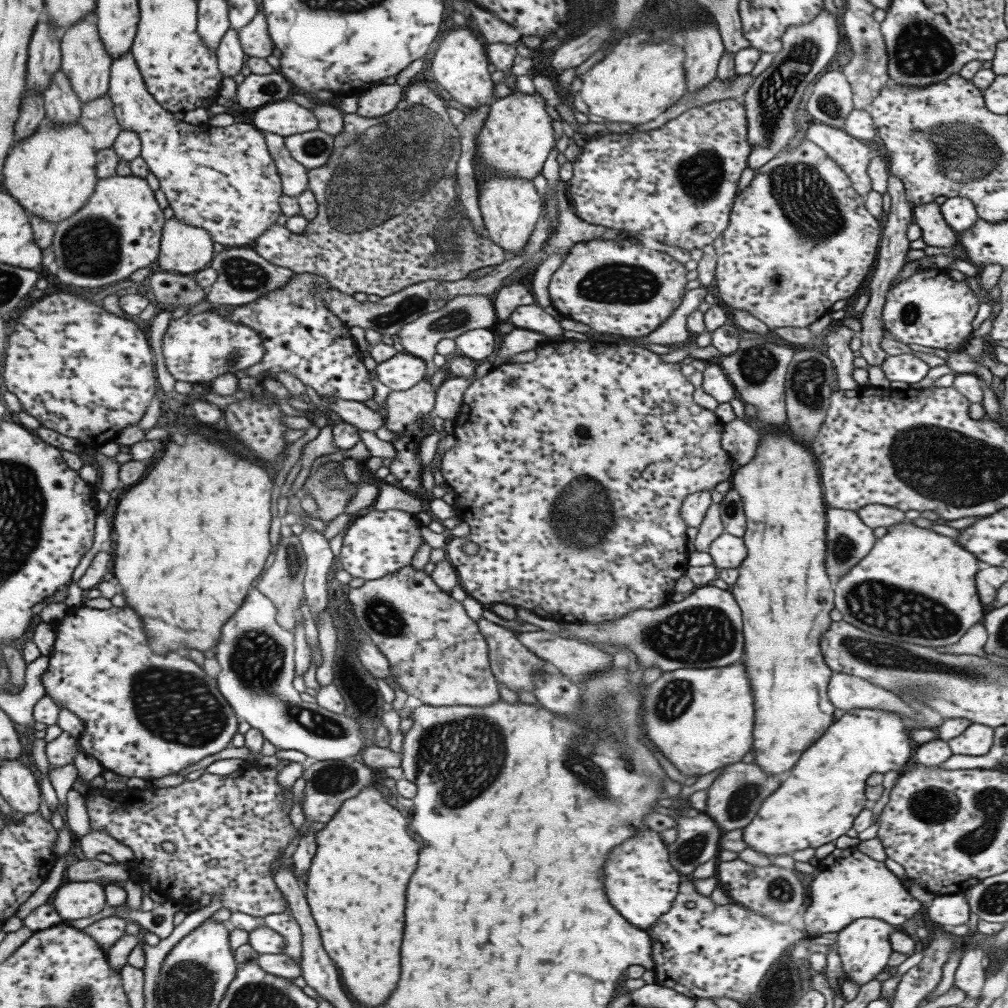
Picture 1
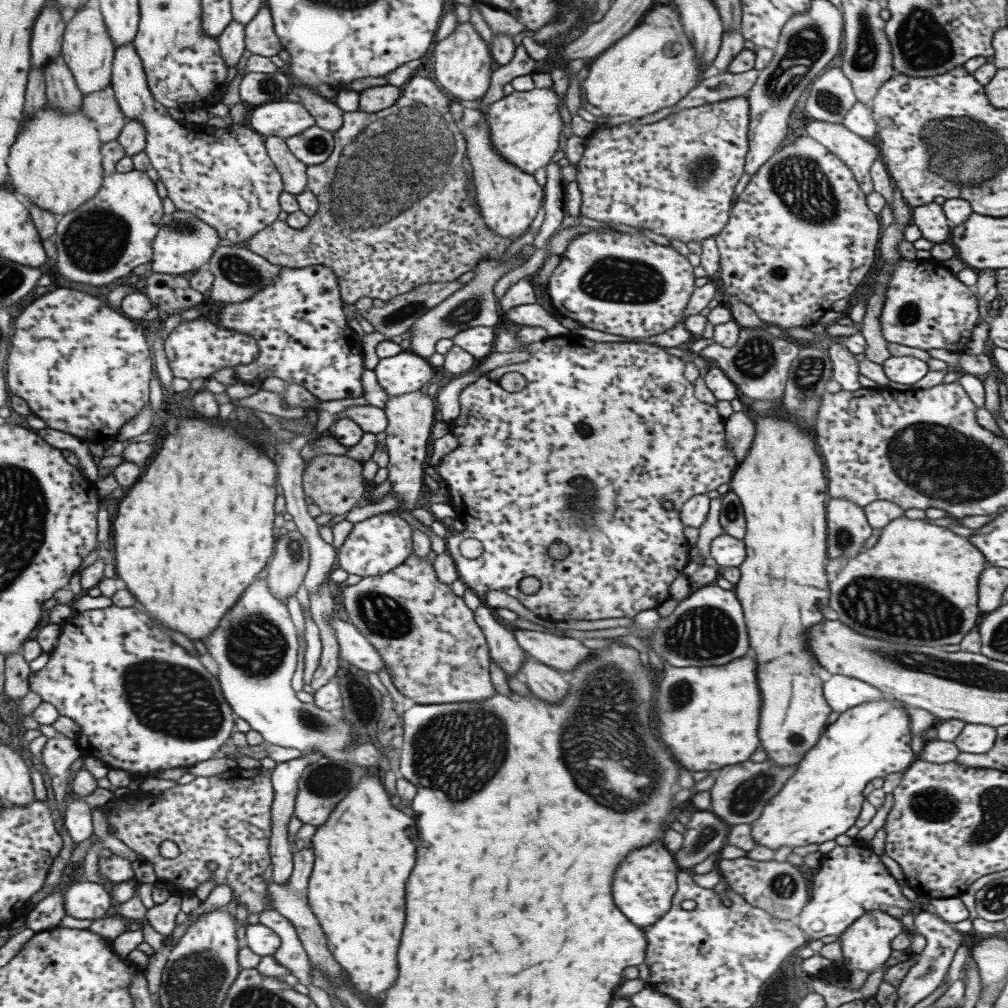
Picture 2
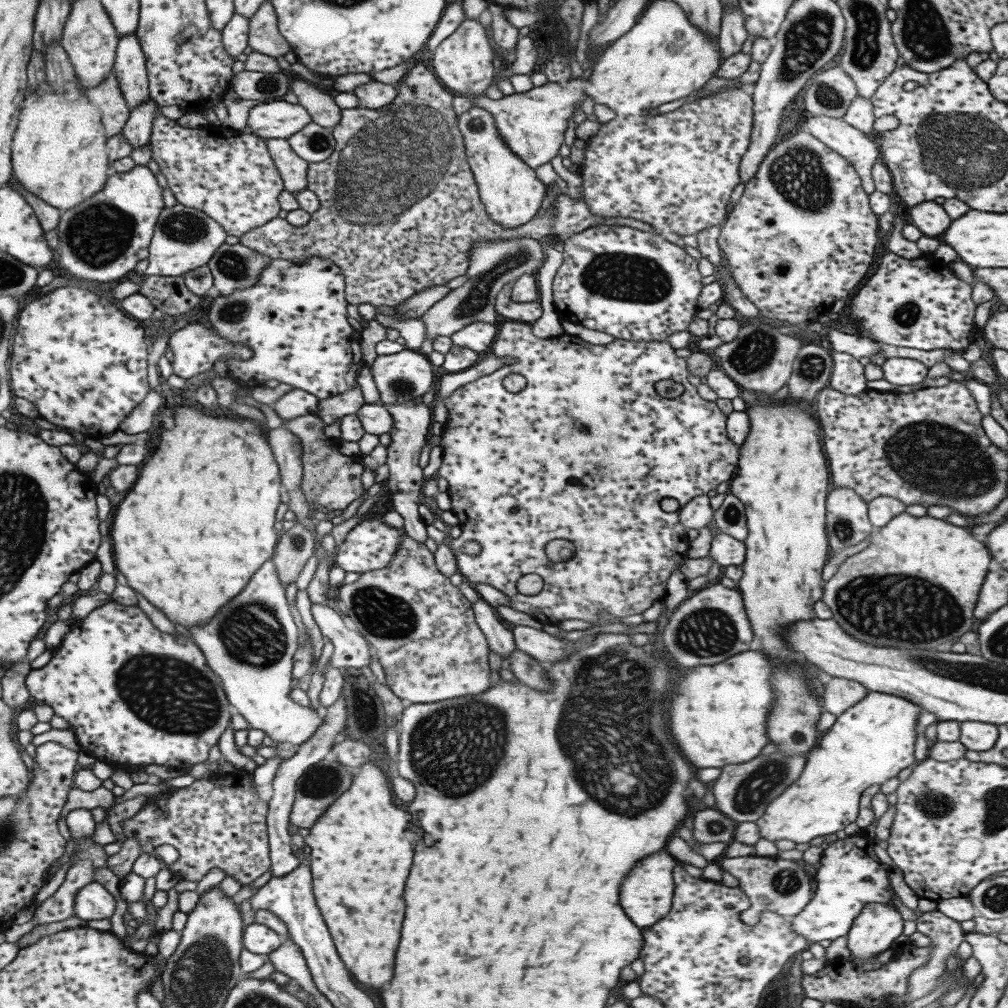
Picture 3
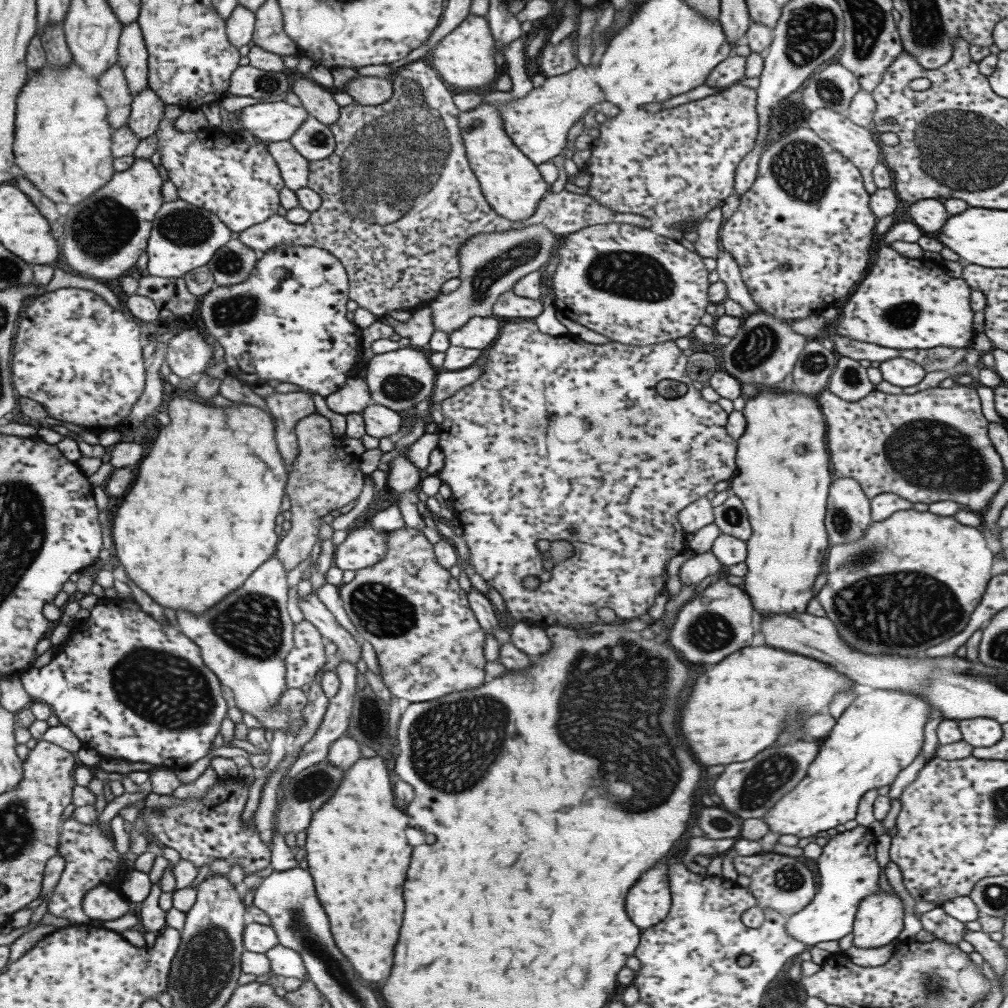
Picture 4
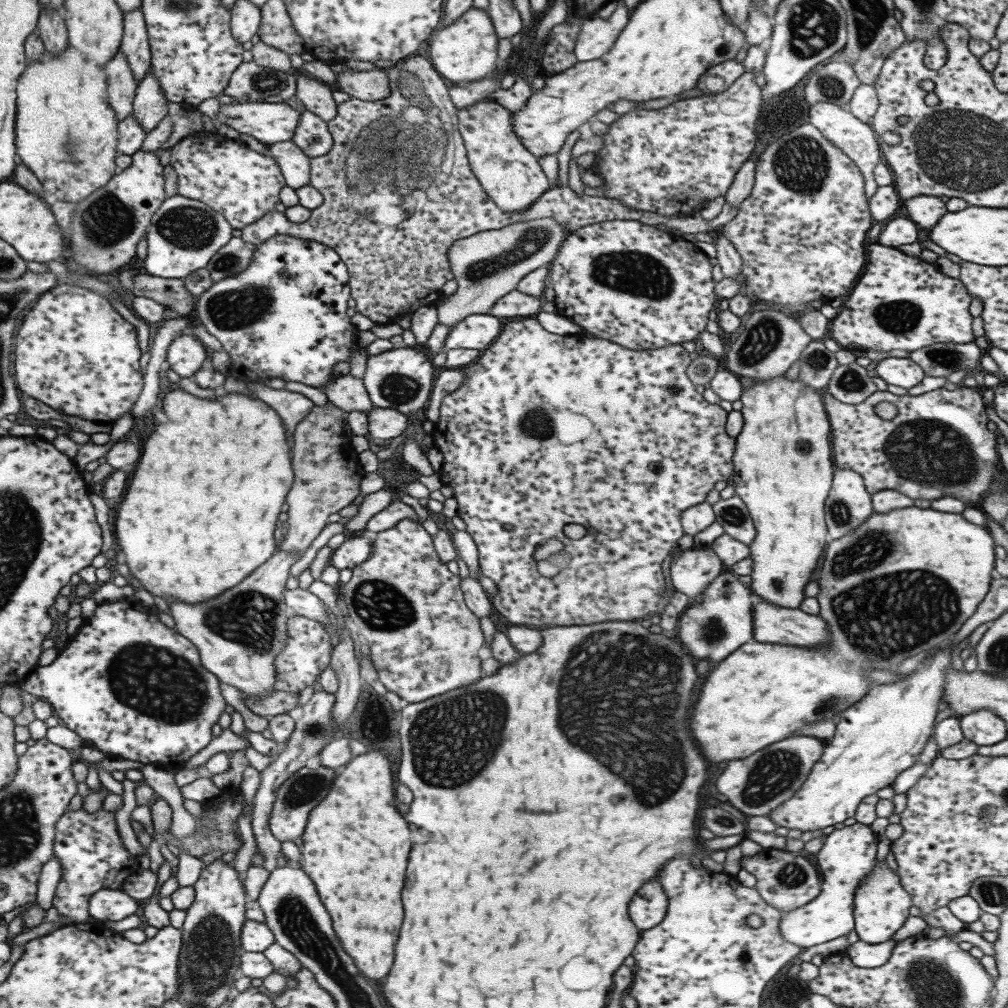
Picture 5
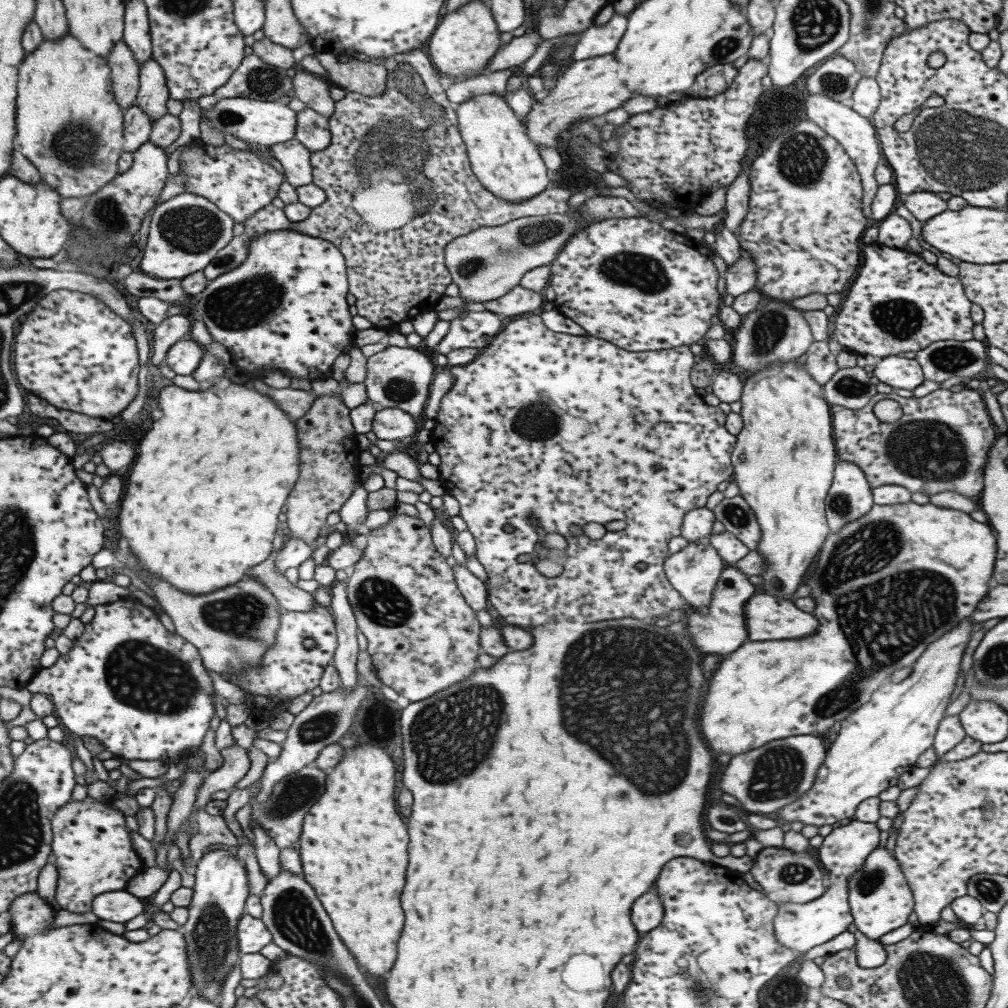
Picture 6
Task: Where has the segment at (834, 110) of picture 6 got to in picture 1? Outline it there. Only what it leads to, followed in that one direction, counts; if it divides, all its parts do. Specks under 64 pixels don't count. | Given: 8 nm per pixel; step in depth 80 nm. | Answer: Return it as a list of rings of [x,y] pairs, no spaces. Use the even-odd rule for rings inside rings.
[[[810,122],[804,138],[822,148],[827,156],[846,172],[859,196],[865,196],[872,189],[866,173],[870,161],[869,146],[862,144],[855,137],[848,136],[842,129],[817,122]]]

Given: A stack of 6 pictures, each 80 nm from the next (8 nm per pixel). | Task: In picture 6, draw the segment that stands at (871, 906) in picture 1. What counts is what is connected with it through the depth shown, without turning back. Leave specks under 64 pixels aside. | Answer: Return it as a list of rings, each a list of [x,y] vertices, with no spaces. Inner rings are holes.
[[[853,818],[845,826],[833,828],[818,848],[818,864],[826,873],[825,892],[805,904],[784,902],[778,904],[772,920],[773,934],[779,945],[795,952],[798,956],[816,945],[824,944],[837,936],[851,924],[846,902],[847,880],[862,867],[866,859],[879,843],[880,831],[871,822],[859,822]]]

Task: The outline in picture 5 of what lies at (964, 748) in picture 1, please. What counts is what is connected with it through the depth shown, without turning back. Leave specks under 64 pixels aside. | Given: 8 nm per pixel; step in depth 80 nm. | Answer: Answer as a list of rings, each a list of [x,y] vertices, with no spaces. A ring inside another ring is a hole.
[[[987,708],[969,711],[958,721],[962,735],[977,746],[991,746],[1006,737],[1006,722]]]

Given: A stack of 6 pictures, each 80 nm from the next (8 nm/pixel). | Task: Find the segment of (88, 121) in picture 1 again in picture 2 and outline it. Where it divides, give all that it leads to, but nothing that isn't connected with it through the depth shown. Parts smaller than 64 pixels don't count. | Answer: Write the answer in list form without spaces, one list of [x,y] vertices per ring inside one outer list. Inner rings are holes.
[[[110,84],[101,91],[87,94],[82,99],[81,109],[94,121],[95,132],[102,143],[117,139],[125,127],[127,118],[123,116]]]

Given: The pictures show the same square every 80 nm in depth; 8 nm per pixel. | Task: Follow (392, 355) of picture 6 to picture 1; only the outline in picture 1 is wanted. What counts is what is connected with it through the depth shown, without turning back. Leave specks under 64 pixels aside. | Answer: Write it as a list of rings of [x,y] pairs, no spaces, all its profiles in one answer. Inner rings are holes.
[[[400,352],[379,363],[374,371],[379,382],[389,390],[403,391],[427,376],[428,368],[429,364],[422,359]]]

